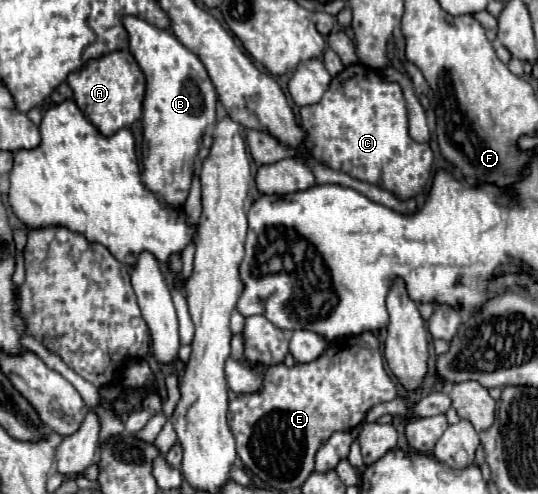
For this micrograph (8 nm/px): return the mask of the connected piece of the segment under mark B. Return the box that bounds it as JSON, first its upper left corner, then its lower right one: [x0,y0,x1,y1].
[124,17,218,211]

